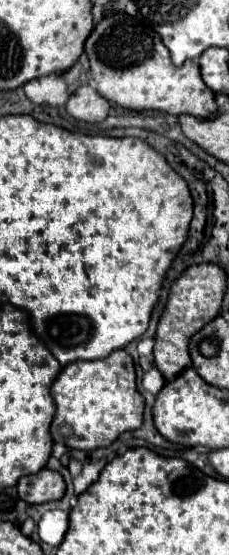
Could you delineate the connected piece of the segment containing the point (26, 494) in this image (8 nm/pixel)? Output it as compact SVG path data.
M42 469L34 475L26 475L18 481L20 499L26 503L48 503L64 497L66 483L58 471Z

